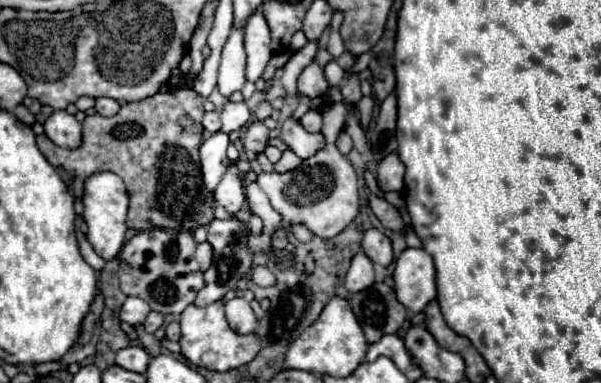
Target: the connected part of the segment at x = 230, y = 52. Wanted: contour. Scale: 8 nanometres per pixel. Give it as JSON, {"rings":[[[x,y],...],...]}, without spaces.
{"rings":[[[232,29],[225,41],[219,65],[217,89],[221,95],[229,97],[235,91],[241,91],[245,83],[245,49],[243,49],[243,29]]]}

